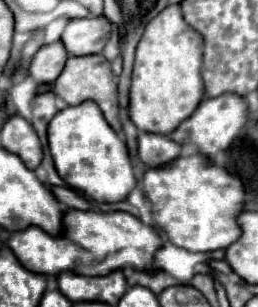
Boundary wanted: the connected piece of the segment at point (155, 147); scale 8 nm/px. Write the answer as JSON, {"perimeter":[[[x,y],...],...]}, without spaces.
{"perimeter":[[[141,134],[139,136],[139,158],[147,166],[165,166],[179,158],[181,146],[161,134]]]}

